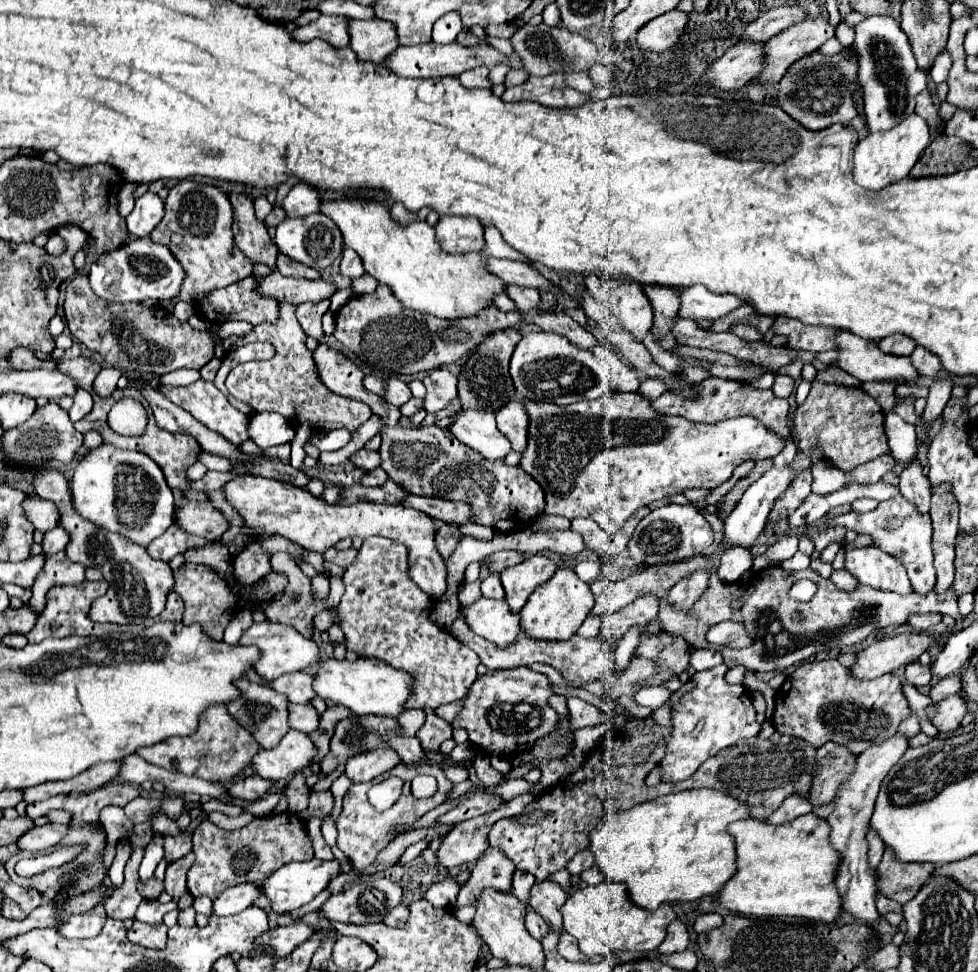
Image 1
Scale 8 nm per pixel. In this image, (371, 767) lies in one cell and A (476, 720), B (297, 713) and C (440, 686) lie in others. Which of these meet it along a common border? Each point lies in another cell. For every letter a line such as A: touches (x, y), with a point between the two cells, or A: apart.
A: apart
B: apart
C: apart

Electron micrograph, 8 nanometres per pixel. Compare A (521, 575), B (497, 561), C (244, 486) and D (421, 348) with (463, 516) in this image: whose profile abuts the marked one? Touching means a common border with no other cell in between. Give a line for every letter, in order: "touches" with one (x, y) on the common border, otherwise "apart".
A: apart
B: apart
C: touches (420, 511)
D: apart

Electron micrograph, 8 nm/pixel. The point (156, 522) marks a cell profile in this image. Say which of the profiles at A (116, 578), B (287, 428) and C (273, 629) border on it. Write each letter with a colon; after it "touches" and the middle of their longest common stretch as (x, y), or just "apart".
A: touches (101, 525)
B: apart
C: apart

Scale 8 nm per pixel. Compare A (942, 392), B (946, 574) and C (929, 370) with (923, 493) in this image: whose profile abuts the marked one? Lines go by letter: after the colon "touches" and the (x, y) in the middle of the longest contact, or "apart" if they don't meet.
A: apart
B: touches (930, 501)
C: apart

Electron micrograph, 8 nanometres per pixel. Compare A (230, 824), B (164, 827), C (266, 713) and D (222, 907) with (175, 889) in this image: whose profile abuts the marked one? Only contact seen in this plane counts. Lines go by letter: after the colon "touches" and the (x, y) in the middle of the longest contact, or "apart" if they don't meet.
A: apart
B: apart
C: apart
D: apart

